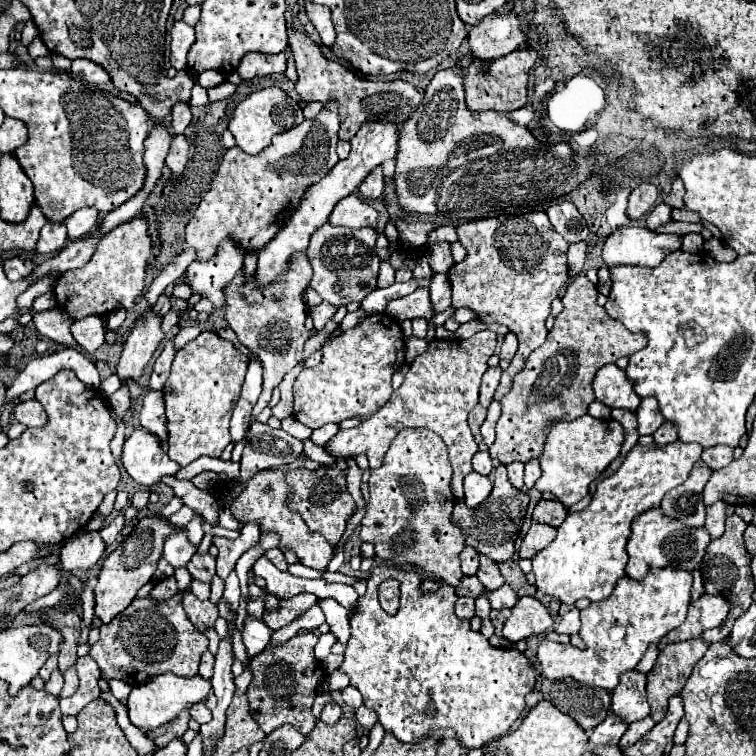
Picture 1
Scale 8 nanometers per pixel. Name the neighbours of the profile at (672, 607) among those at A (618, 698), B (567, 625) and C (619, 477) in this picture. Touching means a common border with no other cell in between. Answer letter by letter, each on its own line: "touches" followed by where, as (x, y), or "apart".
A: touches (620, 675)
B: touches (580, 621)
C: touches (611, 591)

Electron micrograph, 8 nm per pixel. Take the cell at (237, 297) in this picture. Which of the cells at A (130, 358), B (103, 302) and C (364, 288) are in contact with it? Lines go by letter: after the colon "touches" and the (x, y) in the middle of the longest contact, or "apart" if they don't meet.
A: apart
B: apart
C: touches (311, 267)

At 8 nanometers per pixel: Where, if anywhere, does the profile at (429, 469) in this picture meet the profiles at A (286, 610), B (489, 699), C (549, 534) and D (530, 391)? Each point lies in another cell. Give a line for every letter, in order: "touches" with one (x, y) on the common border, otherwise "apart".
A: apart
B: touches (402, 566)
C: apart
D: apart

